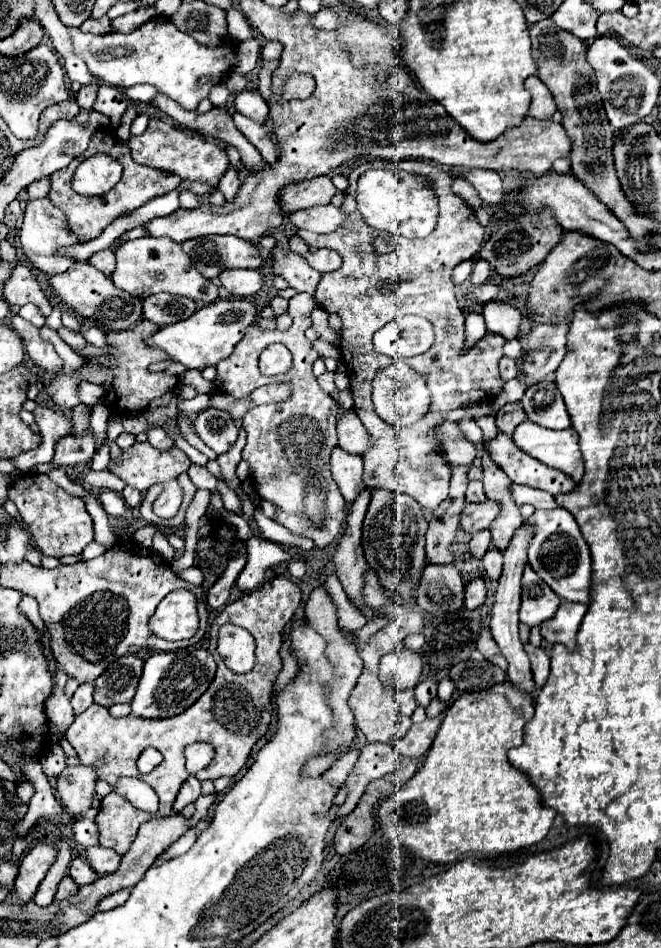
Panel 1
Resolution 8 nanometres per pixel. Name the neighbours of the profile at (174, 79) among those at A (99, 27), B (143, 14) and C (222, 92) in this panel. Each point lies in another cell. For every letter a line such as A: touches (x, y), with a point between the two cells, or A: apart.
A: touches (93, 33)
B: touches (136, 27)
C: touches (213, 87)

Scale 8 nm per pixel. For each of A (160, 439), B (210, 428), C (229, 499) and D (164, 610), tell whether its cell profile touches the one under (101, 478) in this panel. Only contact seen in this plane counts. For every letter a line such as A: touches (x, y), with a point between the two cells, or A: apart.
A: apart
B: apart
C: apart
D: apart

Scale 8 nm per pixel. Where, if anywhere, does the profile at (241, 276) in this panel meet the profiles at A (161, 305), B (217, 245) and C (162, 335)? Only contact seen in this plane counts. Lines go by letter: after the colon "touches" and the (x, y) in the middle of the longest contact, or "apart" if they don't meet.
A: apart
B: touches (237, 268)
C: touches (241, 298)

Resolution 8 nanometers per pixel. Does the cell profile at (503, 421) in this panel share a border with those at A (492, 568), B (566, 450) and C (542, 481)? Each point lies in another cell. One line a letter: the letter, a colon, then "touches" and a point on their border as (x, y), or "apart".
A: apart
B: touches (517, 426)
C: touches (505, 433)

